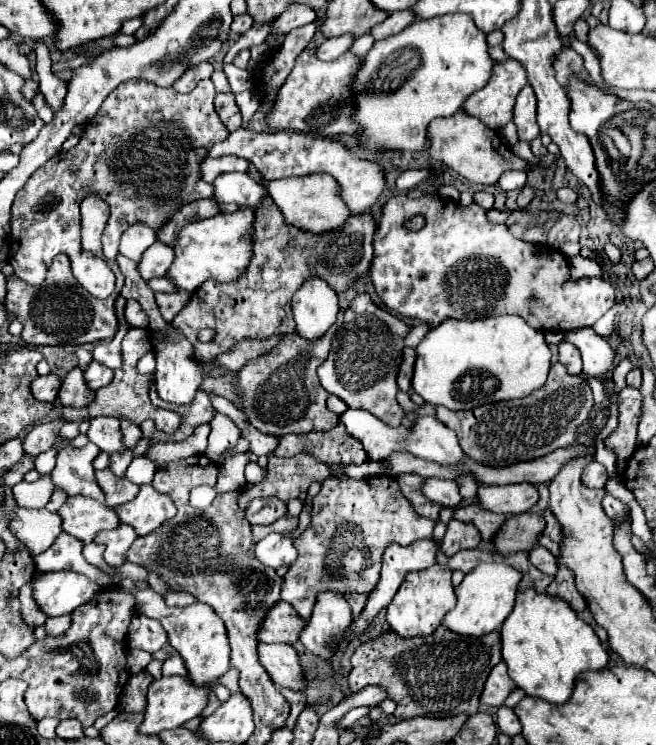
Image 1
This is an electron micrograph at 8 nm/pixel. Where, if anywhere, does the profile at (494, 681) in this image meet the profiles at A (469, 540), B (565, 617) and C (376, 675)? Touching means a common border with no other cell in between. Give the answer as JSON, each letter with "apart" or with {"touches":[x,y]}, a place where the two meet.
{"A":"apart","B":{"touches":[508,674]},"C":{"touches":[485,682]}}

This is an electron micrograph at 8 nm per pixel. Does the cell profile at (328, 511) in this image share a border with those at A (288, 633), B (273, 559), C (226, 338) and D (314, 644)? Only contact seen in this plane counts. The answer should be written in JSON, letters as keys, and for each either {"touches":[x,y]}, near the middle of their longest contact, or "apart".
{"A":{"touches":[294,609]},"B":{"touches":[296,551]},"C":"apart","D":{"touches":[322,590]}}

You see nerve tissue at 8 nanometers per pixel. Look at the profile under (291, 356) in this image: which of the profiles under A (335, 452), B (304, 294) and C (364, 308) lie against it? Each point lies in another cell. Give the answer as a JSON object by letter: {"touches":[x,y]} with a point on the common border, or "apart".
{"A":{"touches":[308,432]},"B":{"touches":[314,340]},"C":{"touches":[319,366]}}

